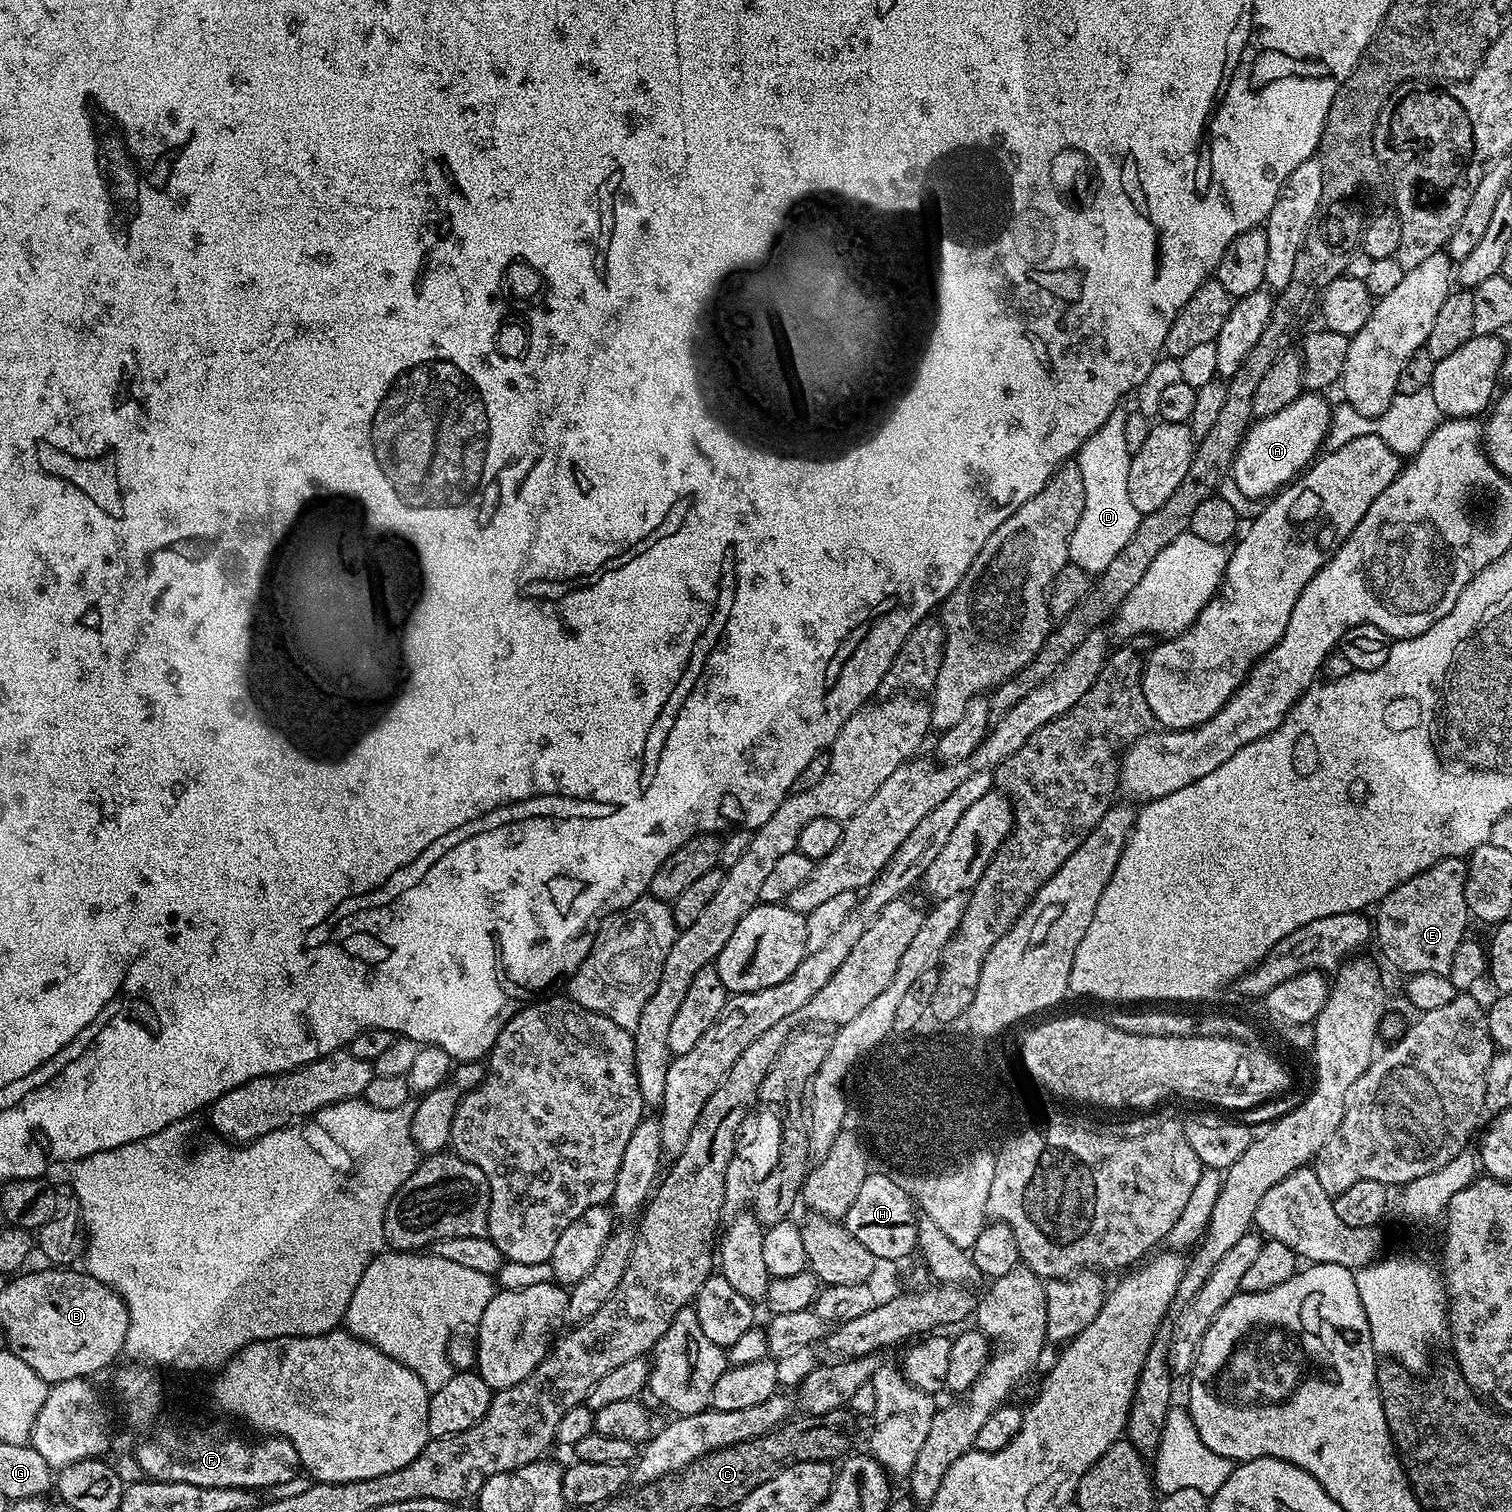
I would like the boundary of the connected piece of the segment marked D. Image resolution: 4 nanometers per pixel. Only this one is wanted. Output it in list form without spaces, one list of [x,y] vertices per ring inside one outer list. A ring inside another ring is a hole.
[[[1116,408],[1086,438],[1084,445],[1074,457],[1074,463],[1082,470],[1082,486],[1086,486],[1086,502],[1082,506],[1082,518],[1078,518],[1078,526],[1074,534],[1070,534],[1068,543],[1068,559],[1073,564],[1082,566],[1090,574],[1099,574],[1114,562],[1116,555],[1130,542],[1130,534],[1138,526],[1141,513],[1134,510],[1134,502],[1130,502],[1130,494],[1126,487],[1126,478],[1130,478],[1130,462],[1132,452],[1126,450],[1126,418],[1129,409]]]

